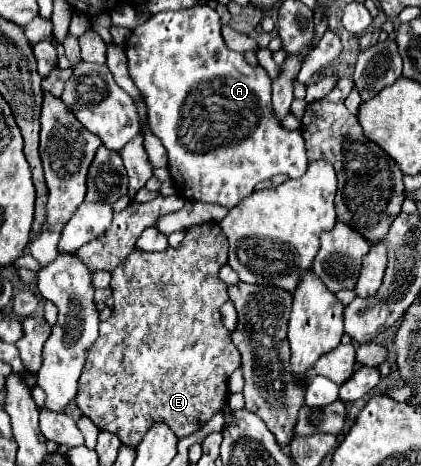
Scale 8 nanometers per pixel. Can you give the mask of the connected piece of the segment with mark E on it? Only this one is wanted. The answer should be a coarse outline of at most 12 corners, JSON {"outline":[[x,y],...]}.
{"outline":[[219,225],[113,271],[77,405],[191,435],[241,355]]}

